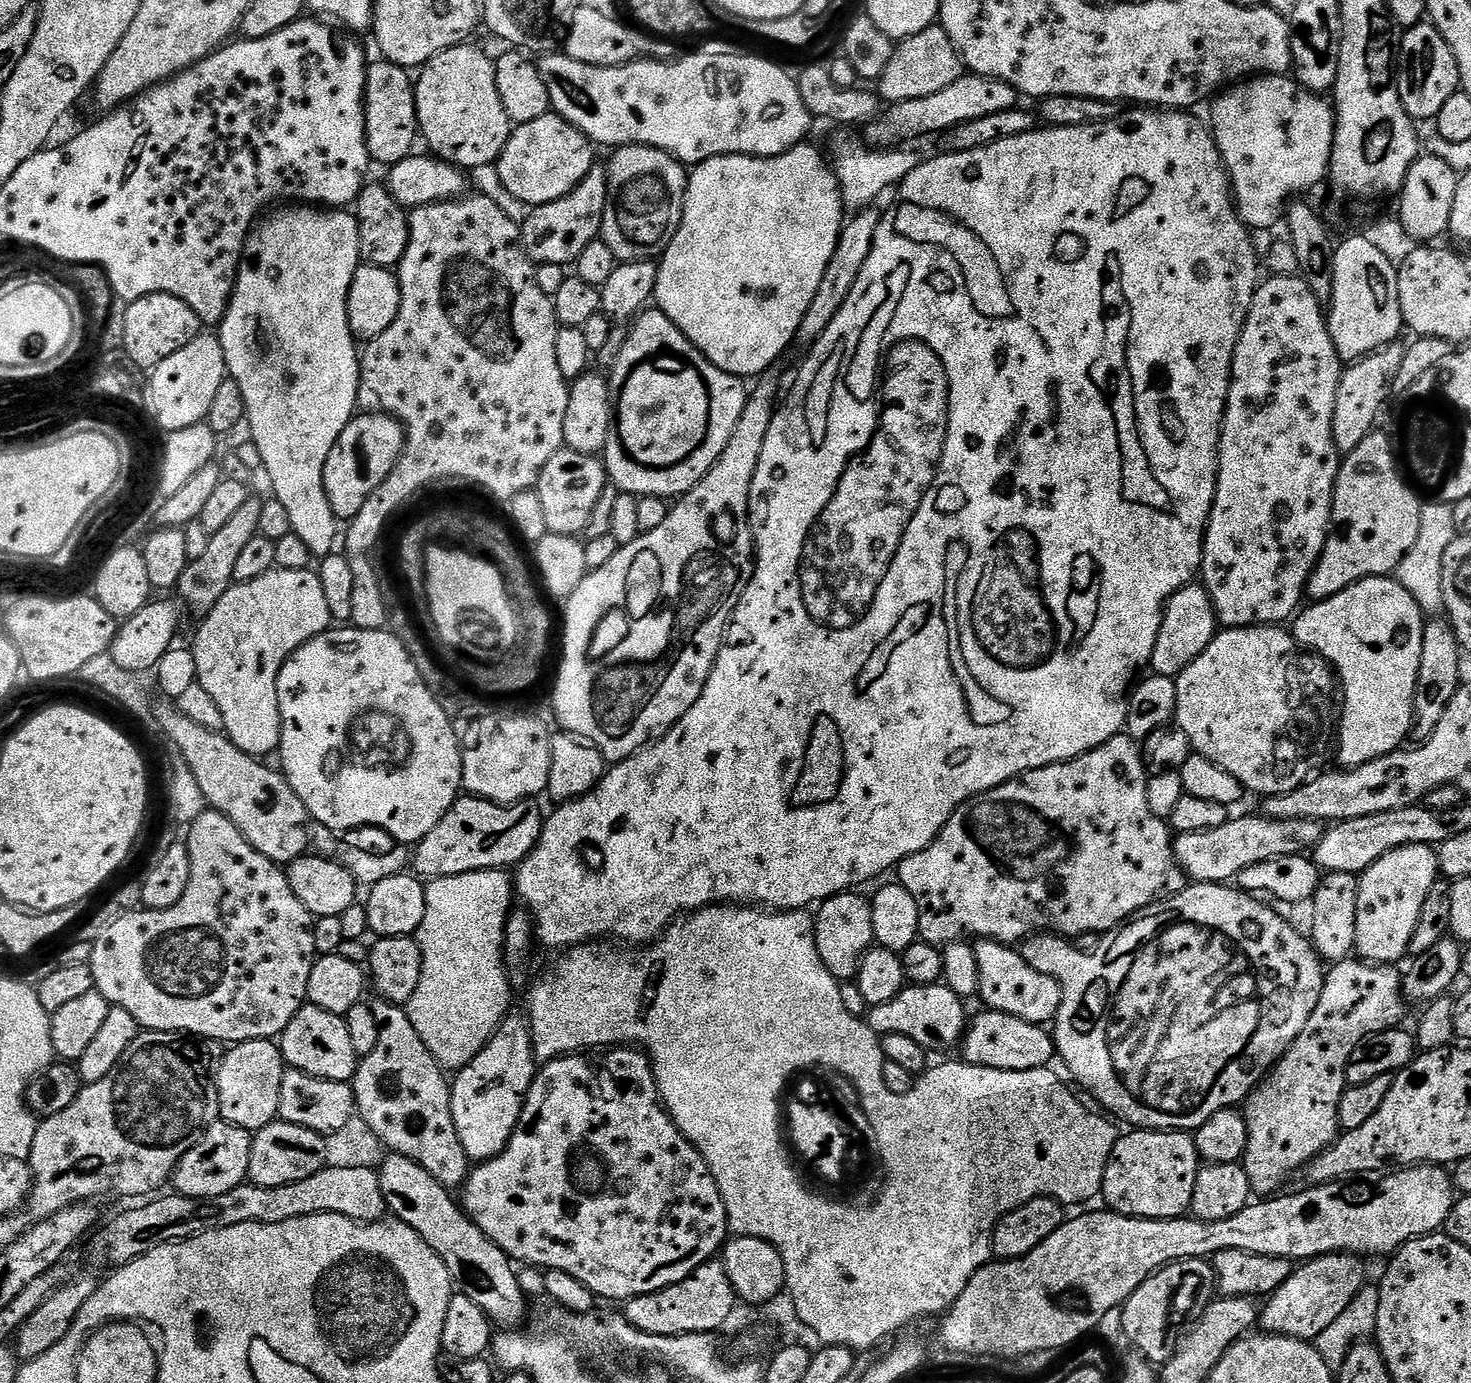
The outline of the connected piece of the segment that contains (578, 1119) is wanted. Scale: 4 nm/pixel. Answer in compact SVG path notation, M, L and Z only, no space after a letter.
M616 1046L605 1056L597 1060L587 1060L584 1054L560 1056L557 1060L547 1061L532 1079L528 1097L524 1100L518 1126L508 1139L504 1152L492 1160L477 1163L469 1171L467 1180L462 1185L462 1207L468 1217L513 1261L521 1260L524 1264L537 1264L540 1270L553 1268L566 1270L574 1274L582 1286L586 1286L601 1301L617 1300L623 1302L662 1290L674 1282L682 1282L698 1266L713 1259L723 1249L729 1239L728 1215L722 1202L722 1194L702 1158L691 1142L676 1129L674 1122L664 1111L660 1103L660 1094L656 1091L656 1080L652 1076L652 1061L643 1051L632 1046Z

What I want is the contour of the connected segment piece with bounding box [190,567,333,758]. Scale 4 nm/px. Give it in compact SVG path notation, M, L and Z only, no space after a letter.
M274 567L245 584L233 583L201 620L204 621L196 632L196 641L190 644L196 663L196 679L202 690L214 698L218 714L222 714L223 735L247 756L268 758L264 756L271 752L273 755L280 746L280 711L276 693L280 667L308 640L329 631L333 623L330 606L326 606L326 596L322 594L319 575L312 570Z

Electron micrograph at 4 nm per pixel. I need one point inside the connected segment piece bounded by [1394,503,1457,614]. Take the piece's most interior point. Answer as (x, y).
(1420, 573)

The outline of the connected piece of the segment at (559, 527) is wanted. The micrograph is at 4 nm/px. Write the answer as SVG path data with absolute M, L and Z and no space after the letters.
M565 447L546 466L536 484L535 492L542 502L542 514L546 518L549 533L554 536L579 537L584 531L586 522L590 522L590 514L602 496L602 490L609 487L608 469L604 467L599 455L587 456L578 454Z

